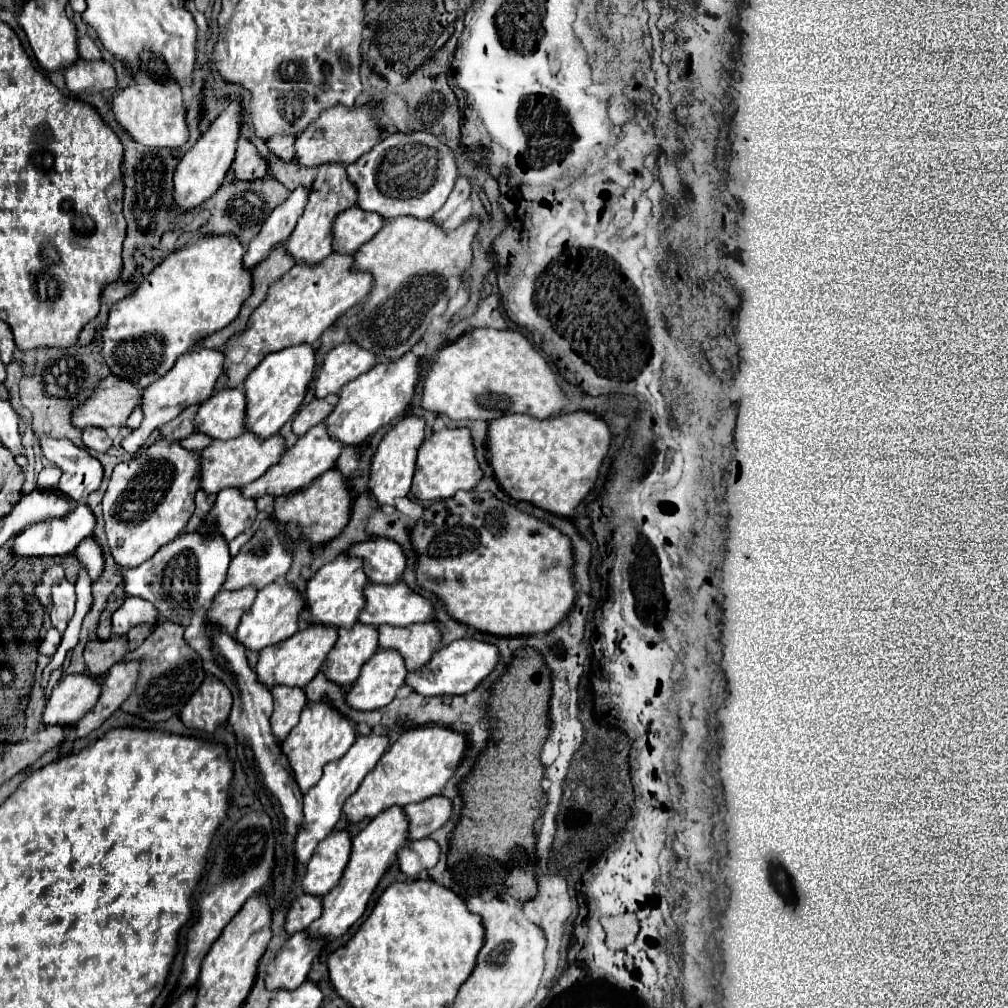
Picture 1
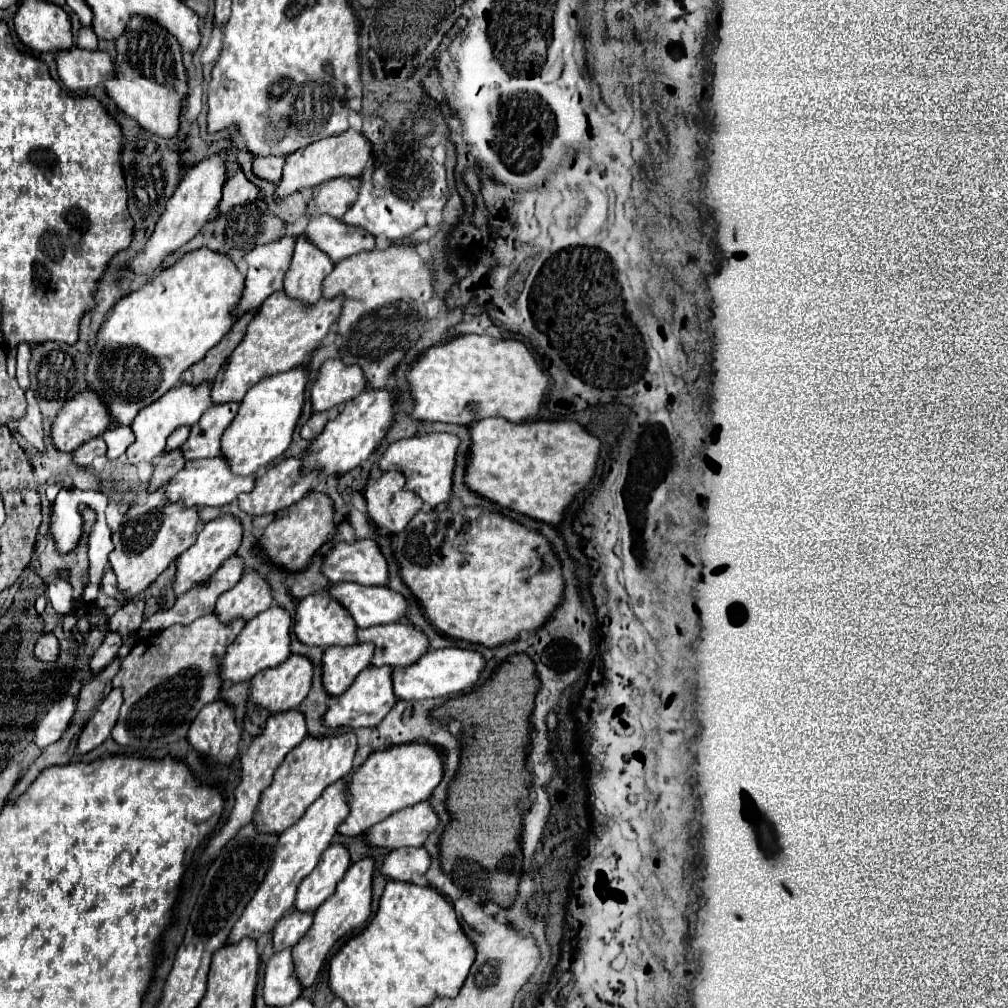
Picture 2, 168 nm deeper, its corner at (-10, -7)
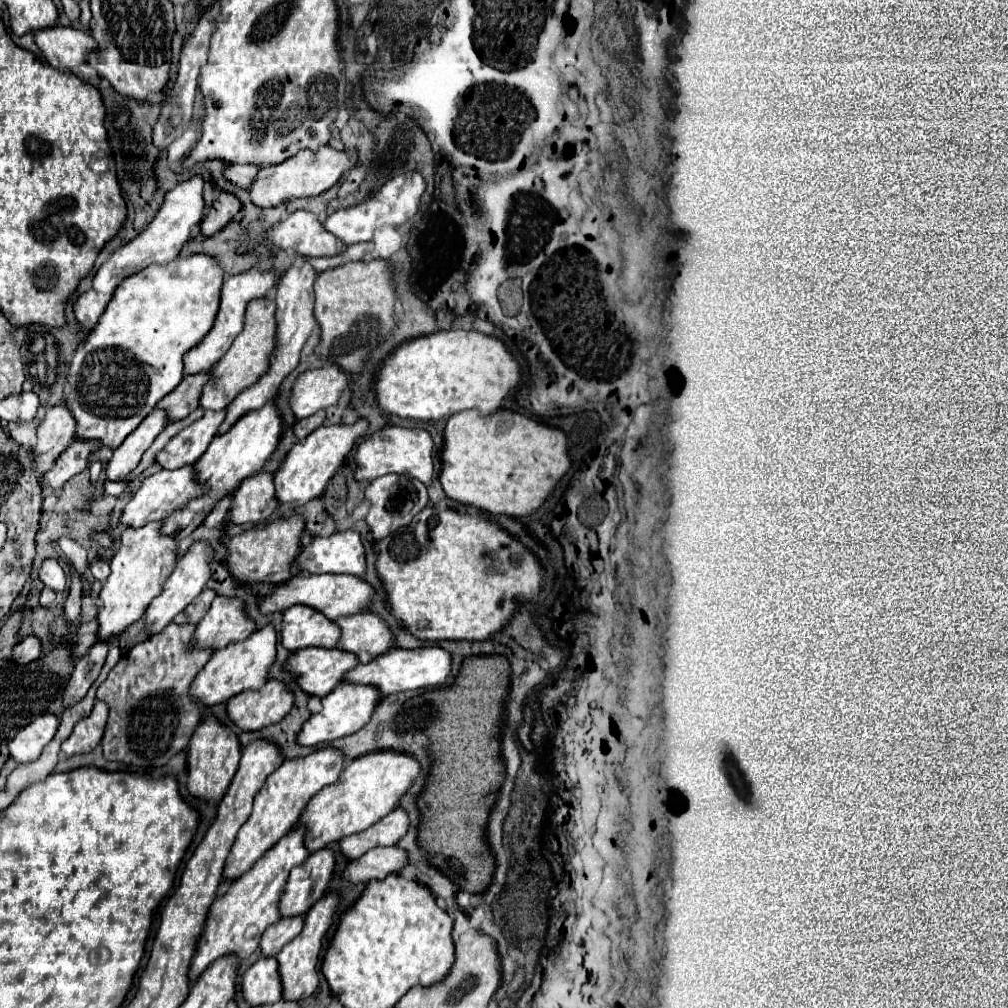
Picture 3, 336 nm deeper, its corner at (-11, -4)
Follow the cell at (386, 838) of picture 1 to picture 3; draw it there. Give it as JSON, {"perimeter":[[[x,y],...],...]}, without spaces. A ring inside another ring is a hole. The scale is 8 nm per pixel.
{"perimeter":[[[329,893],[325,895],[323,899],[319,899],[305,915],[305,927],[303,931],[291,941],[287,943],[287,947],[283,947],[283,951],[277,955],[277,961],[279,961],[279,973],[281,973],[281,979],[283,979],[283,999],[293,999],[293,1001],[299,1001],[299,999],[305,999],[309,997],[315,989],[317,989],[317,983],[319,983],[319,977],[317,977],[317,963],[319,963],[319,953],[321,953],[321,947],[323,947],[323,937],[325,933],[329,931],[331,923],[333,923],[333,915],[337,911],[337,907],[341,905],[343,897],[339,893]]]}

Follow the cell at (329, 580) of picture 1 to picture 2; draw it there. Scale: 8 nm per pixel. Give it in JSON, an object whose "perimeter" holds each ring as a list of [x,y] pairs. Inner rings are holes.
{"perimeter":[[[320,590],[298,602],[294,616],[294,634],[306,646],[350,646],[356,642],[356,624],[350,614],[328,596],[326,590]]]}

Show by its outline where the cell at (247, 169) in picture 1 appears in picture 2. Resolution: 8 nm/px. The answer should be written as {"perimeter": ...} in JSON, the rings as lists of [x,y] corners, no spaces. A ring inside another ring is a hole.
{"perimeter":[[[238,170],[222,188],[222,202],[218,204],[220,214],[226,214],[230,208],[252,202],[258,198],[258,188],[246,180],[246,176]]]}

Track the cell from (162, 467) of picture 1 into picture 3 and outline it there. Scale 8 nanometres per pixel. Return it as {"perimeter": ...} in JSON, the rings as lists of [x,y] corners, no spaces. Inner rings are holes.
{"perimeter":[[[151,521],[143,527],[127,527],[121,535],[121,547],[111,557],[111,575],[107,577],[103,589],[101,589],[101,605],[99,605],[99,639],[107,641],[111,635],[123,633],[133,621],[141,619],[147,603],[159,591],[163,591],[163,585],[171,571],[177,565],[179,557],[179,545],[177,535],[161,535],[161,521]]]}

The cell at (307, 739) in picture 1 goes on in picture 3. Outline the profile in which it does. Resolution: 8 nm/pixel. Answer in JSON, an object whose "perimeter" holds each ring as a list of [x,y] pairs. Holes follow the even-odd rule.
{"perimeter":[[[333,747],[317,749],[307,757],[285,759],[283,765],[277,771],[273,771],[273,775],[265,781],[265,785],[255,795],[253,813],[237,833],[237,839],[227,857],[223,875],[245,873],[269,847],[273,847],[299,821],[299,815],[303,813],[311,797],[315,797],[317,791],[329,785],[331,781],[339,779],[339,775],[345,769],[345,759],[347,757],[343,755],[343,751],[333,749]]]}

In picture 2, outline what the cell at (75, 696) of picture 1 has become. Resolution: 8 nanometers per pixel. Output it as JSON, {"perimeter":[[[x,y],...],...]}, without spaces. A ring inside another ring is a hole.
{"perimeter":[[[66,696],[60,702],[56,702],[46,718],[42,718],[42,722],[38,722],[38,730],[34,730],[34,744],[38,748],[46,748],[54,742],[58,742],[58,738],[64,734],[64,730],[68,728],[72,716],[74,716],[74,708],[76,708],[76,700]]]}

